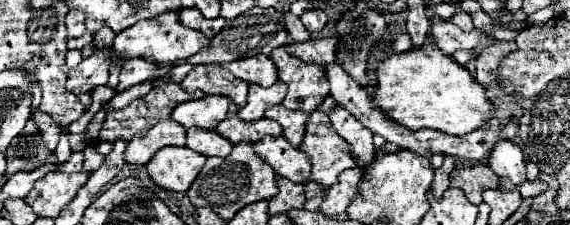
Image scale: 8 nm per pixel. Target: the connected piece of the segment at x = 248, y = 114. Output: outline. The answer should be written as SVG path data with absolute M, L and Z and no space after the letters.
M275 82L271 88L259 88L257 84L251 84L247 104L245 104L245 108L239 110L237 116L247 122L259 120L259 118L263 118L267 108L281 104L285 94L287 94L287 84L283 84L283 82Z

